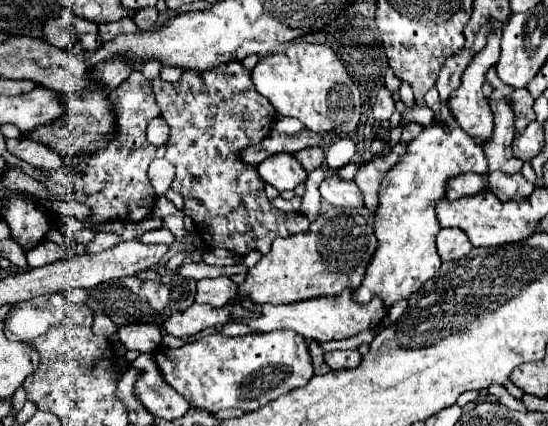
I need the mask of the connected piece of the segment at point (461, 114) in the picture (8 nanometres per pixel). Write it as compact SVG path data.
M494 18L488 20L488 26L490 26L490 34L488 34L488 42L486 46L474 54L474 58L470 60L470 64L466 66L466 70L462 72L462 78L460 78L460 86L450 94L448 98L448 110L450 114L454 116L454 120L460 124L460 128L470 134L470 136L480 136L482 140L490 140L490 132L494 128L494 120L492 120L492 112L490 112L490 106L488 106L488 100L486 96L482 94L482 84L486 82L486 72L488 68L492 68L496 62L498 62L498 56L500 56L500 40L502 40L502 24Z

